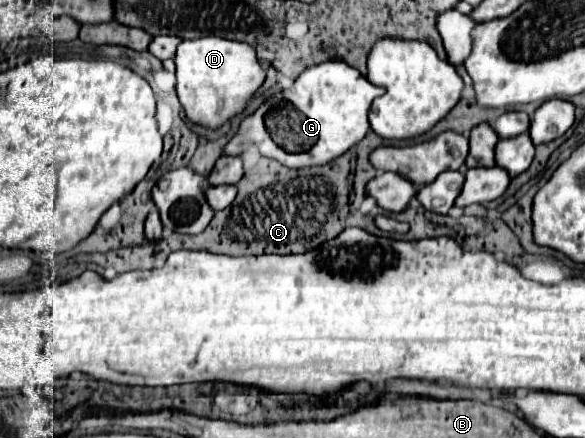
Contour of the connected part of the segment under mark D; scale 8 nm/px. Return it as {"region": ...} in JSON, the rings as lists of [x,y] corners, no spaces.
{"region":[[[222,37],[182,41],[174,61],[178,77],[176,91],[186,117],[206,129],[218,129],[232,117],[240,115],[266,79],[266,73],[248,43],[228,41]]]}

